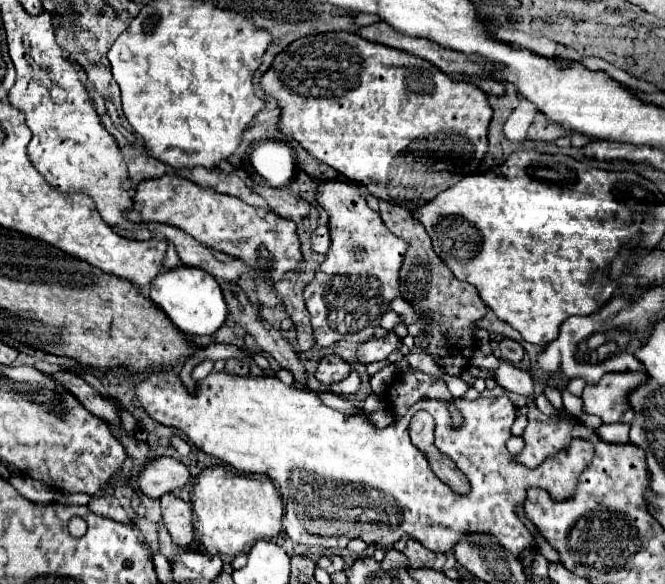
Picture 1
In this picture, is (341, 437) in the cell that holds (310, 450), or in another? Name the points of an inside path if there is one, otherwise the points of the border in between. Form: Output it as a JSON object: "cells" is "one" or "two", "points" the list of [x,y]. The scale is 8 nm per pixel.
{"cells":"one","points":[[326,440]]}

